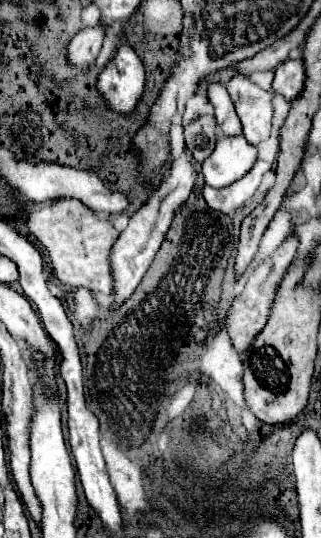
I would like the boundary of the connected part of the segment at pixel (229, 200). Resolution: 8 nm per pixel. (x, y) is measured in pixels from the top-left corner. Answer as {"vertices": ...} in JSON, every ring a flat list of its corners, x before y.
{"vertices":[[256,160,256,164,252,166,252,170,240,178,238,182,226,186,226,188,212,188,212,186,204,186,202,196,206,200,206,204,218,212,232,212,236,208,240,208,242,204,246,204,254,192,260,186,262,176,270,170,272,166,264,160]]}

